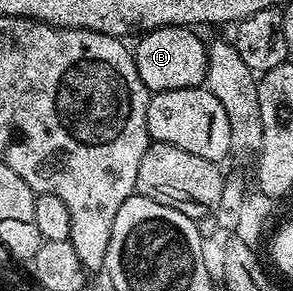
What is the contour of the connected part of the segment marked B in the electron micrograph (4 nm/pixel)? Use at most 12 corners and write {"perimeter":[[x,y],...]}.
{"perimeter":[[190,27],[135,40],[149,93],[203,84],[208,48]]}

